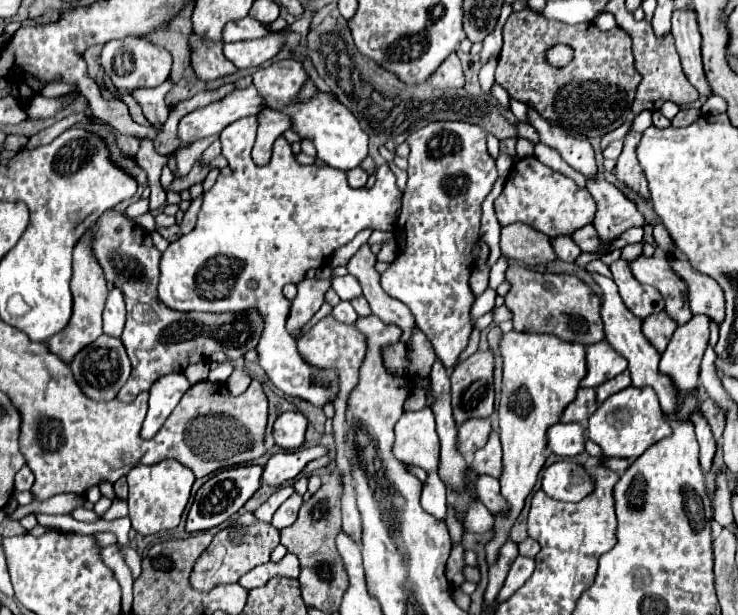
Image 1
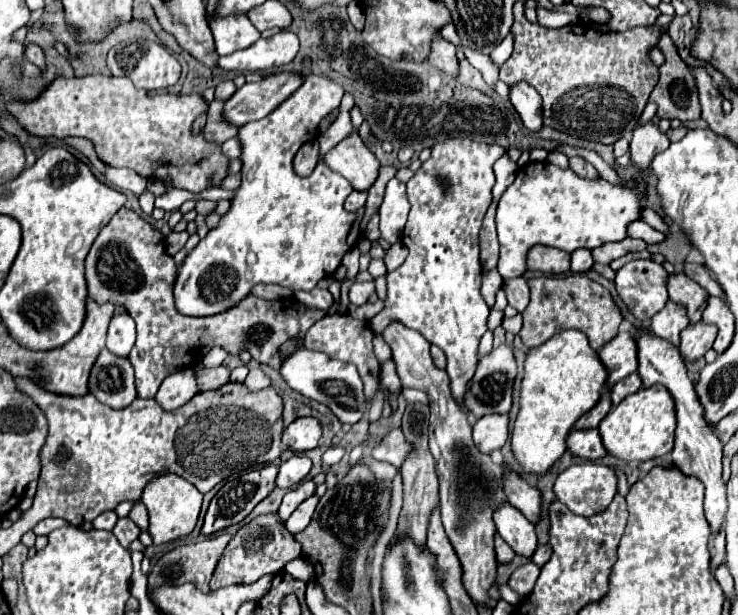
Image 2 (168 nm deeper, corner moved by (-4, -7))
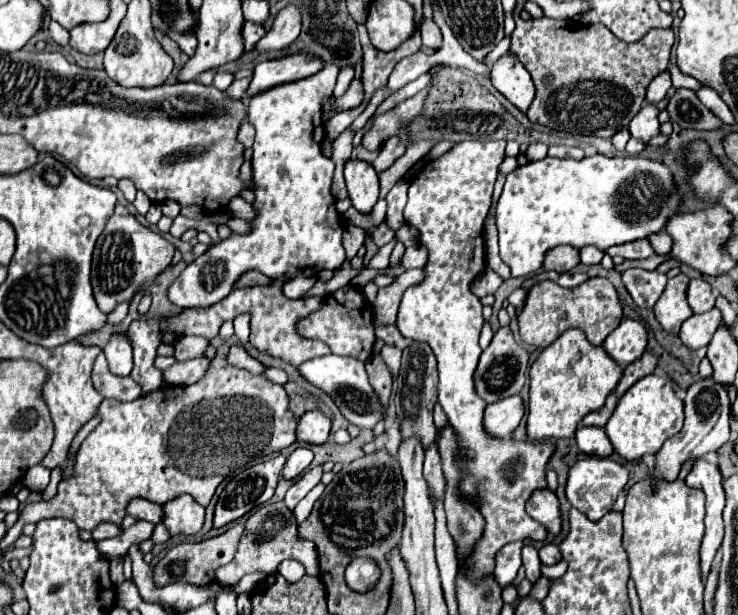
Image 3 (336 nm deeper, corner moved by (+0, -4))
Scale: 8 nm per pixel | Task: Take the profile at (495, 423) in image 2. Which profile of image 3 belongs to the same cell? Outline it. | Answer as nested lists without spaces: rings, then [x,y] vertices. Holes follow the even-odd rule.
[[[511,396],[493,402],[485,408],[483,426],[485,432],[491,434],[493,438],[507,440],[511,432],[517,428],[517,424],[521,422],[521,418],[523,418],[523,402],[519,396]]]

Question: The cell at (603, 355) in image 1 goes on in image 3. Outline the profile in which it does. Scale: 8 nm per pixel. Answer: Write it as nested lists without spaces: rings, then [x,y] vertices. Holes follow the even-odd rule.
[[[623,318],[621,326],[617,326],[609,338],[603,342],[605,352],[621,366],[629,366],[639,356],[643,356],[647,346],[647,330],[641,322]]]

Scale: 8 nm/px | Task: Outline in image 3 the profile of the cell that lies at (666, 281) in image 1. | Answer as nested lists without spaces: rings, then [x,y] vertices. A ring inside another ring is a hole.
[[[691,280],[687,288],[687,302],[695,314],[707,312],[715,306],[715,292],[705,280]]]

